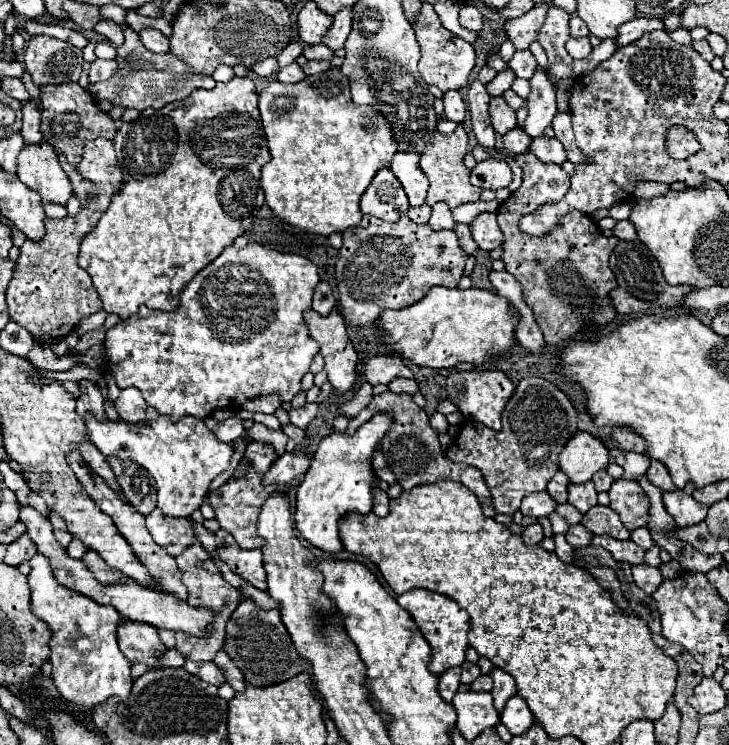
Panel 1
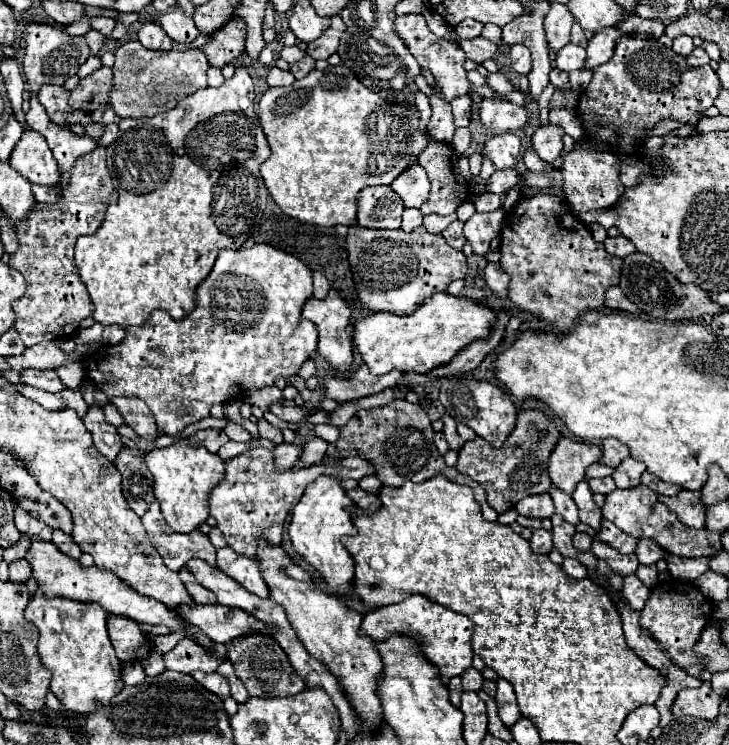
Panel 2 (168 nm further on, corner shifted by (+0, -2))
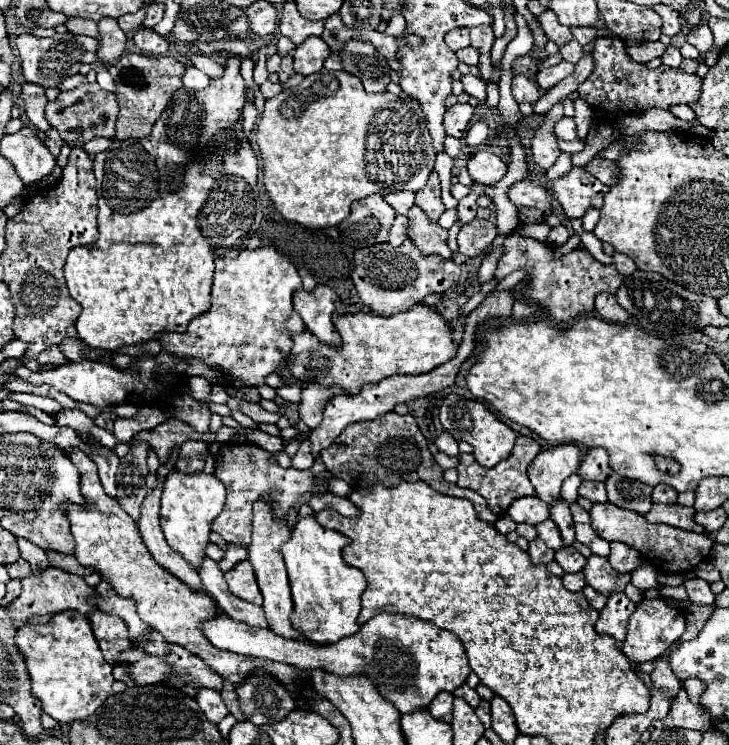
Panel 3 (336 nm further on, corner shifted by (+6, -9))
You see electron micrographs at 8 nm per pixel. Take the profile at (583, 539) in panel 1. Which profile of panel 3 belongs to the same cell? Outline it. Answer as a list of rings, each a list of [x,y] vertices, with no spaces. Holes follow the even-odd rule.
[[[564,547],[556,553],[556,561],[560,563],[560,567],[566,571],[566,573],[576,573],[576,571],[582,571],[584,565],[586,565],[586,557],[576,551],[574,547]]]

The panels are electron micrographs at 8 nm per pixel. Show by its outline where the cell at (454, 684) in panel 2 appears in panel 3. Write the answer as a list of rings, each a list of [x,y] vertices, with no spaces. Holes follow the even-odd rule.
[[[440,693],[428,707],[432,717],[440,721],[452,721],[452,701],[454,701],[452,693]]]

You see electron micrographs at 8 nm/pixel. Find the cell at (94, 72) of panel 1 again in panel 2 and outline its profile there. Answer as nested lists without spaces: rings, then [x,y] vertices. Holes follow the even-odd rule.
[[[102,66],[94,74],[82,78],[74,90],[70,90],[70,106],[74,110],[82,112],[96,112],[96,110],[106,110],[108,108],[108,94],[112,88],[112,70]]]

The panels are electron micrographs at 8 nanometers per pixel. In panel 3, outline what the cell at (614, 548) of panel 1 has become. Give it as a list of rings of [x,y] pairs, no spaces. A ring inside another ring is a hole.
[[[592,555],[584,567],[584,575],[586,575],[586,583],[590,587],[594,587],[596,591],[604,593],[604,595],[612,595],[618,591],[624,591],[626,583],[630,583],[630,575],[628,573],[618,573],[612,569],[612,565],[608,563],[606,557],[598,557]]]

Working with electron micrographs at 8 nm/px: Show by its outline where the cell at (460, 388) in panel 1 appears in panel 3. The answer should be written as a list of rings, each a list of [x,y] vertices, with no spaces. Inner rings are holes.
[[[450,393],[440,407],[440,423],[454,439],[468,441],[474,447],[472,453],[474,453],[476,461],[484,467],[494,467],[498,461],[502,461],[504,457],[508,457],[512,453],[516,433],[506,423],[502,423],[486,407],[484,401],[472,401],[472,399],[464,399],[462,395]]]

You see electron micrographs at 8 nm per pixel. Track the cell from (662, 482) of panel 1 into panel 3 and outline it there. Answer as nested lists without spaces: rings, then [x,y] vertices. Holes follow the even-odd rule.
[[[656,485],[652,491],[652,501],[654,503],[676,503],[678,491],[668,485]]]

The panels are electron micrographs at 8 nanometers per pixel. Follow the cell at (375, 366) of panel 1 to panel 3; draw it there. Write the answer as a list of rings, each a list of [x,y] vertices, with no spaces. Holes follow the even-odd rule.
[[[310,383],[304,391],[302,391],[302,403],[300,403],[300,419],[310,427],[316,429],[322,421],[322,411],[324,405],[336,397],[336,395],[350,395],[348,391],[344,391],[340,385],[332,385],[332,387],[324,387],[320,383]]]

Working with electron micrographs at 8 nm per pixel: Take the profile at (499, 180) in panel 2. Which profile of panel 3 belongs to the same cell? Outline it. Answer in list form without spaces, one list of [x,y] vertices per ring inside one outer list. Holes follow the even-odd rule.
[[[522,179],[522,181],[516,181],[514,185],[510,185],[508,199],[516,207],[536,207],[544,213],[548,213],[552,209],[552,195],[542,185],[534,183],[530,179]]]

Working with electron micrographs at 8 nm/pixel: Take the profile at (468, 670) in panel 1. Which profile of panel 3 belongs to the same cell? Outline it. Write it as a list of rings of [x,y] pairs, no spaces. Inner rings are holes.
[[[466,683],[460,685],[460,687],[454,691],[454,697],[462,697],[462,699],[464,699],[468,705],[472,705],[472,707],[478,707],[478,703],[480,703],[478,693],[476,693],[472,687],[468,687]]]

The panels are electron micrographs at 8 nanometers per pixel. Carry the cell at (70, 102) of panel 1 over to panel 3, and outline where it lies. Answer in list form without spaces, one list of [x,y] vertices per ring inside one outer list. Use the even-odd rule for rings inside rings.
[[[26,83],[22,87],[22,99],[24,99],[24,109],[26,109],[30,123],[40,131],[50,131],[52,125],[44,117],[44,111],[46,111],[46,105],[48,105],[48,99],[44,95],[44,87]]]

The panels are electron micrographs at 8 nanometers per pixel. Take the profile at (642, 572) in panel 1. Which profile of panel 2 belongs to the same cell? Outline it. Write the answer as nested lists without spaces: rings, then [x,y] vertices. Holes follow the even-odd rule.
[[[630,574],[624,578],[624,588],[622,588],[622,598],[626,600],[626,604],[632,608],[632,610],[642,610],[646,600],[648,600],[648,594],[650,590],[646,586],[642,586],[642,582]]]

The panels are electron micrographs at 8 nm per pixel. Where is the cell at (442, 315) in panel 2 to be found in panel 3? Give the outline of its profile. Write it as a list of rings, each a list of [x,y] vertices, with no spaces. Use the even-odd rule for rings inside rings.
[[[416,305],[392,317],[358,311],[352,315],[336,317],[334,325],[344,343],[340,351],[322,345],[308,331],[294,337],[294,347],[286,361],[292,377],[318,381],[320,385],[342,385],[356,395],[364,385],[376,385],[390,375],[428,373],[434,367],[456,357],[460,347],[458,343],[454,343],[452,325],[434,307],[428,305]]]

